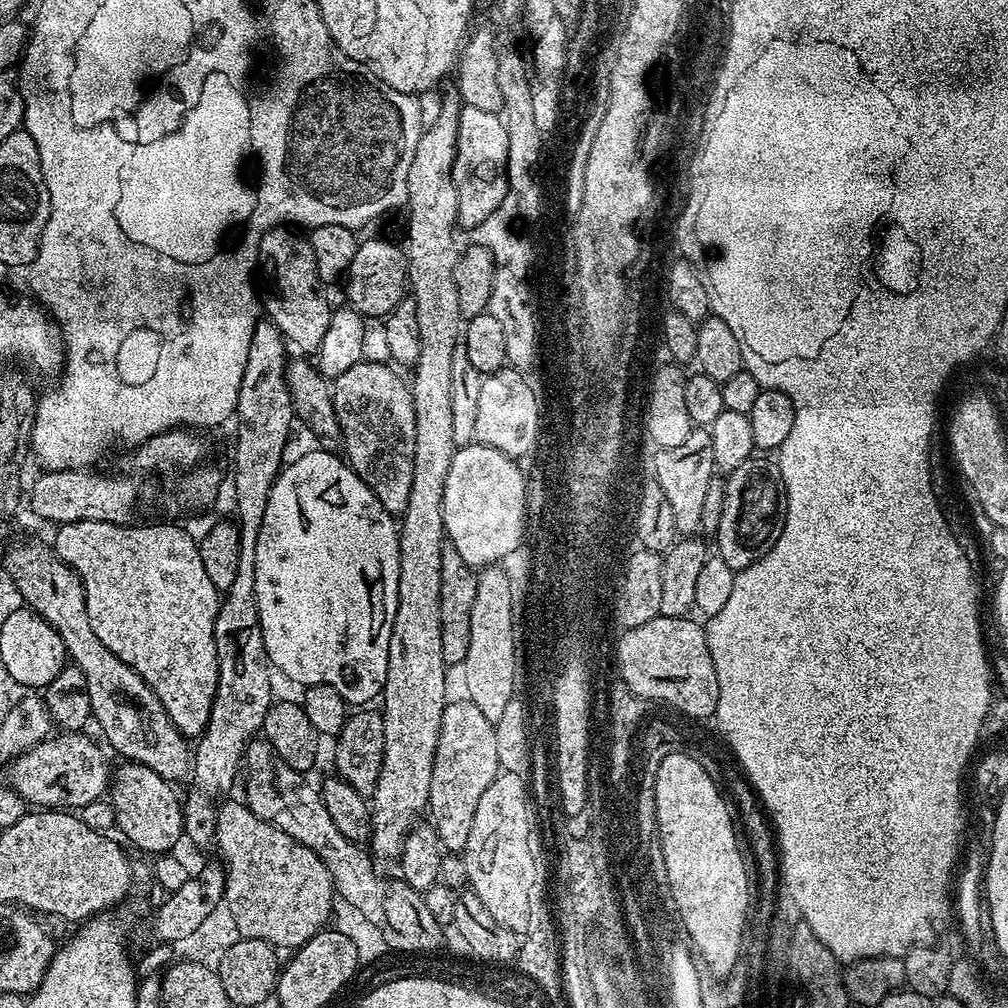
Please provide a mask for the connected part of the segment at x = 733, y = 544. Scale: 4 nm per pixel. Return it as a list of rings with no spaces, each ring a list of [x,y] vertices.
[[[753,455],[751,460],[742,462],[742,466],[738,466],[726,476],[728,482],[726,502],[722,502],[722,522],[716,531],[714,543],[720,547],[717,548],[718,555],[724,559],[726,566],[730,566],[733,570],[739,570],[758,562],[758,558],[762,558],[762,554],[766,554],[770,550],[770,546],[774,546],[774,542],[778,542],[778,534],[782,534],[784,529],[786,490],[782,482],[780,465],[775,459],[767,460],[764,456],[767,455]]]

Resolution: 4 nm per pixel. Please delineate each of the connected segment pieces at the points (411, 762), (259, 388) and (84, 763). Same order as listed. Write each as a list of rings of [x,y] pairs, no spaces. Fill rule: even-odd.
[[[459,95],[448,96],[440,104],[440,109],[436,112],[436,117],[431,120],[430,123],[421,131],[420,141],[418,146],[414,150],[414,162],[410,162],[410,178],[406,178],[406,194],[408,195],[408,203],[406,205],[406,211],[408,211],[408,237],[402,240],[402,247],[404,250],[404,257],[408,259],[408,283],[410,285],[410,297],[417,303],[418,312],[418,329],[421,335],[420,349],[418,350],[417,360],[414,363],[414,370],[412,380],[410,376],[410,387],[412,389],[412,397],[414,398],[414,418],[416,419],[416,433],[414,434],[414,486],[410,490],[410,502],[406,504],[406,510],[402,513],[402,519],[398,524],[398,531],[400,533],[400,573],[398,574],[398,606],[396,607],[396,613],[394,614],[394,626],[392,627],[392,633],[390,634],[390,654],[388,655],[388,669],[386,670],[386,682],[384,683],[384,691],[382,693],[382,701],[384,700],[384,708],[382,707],[382,715],[384,718],[384,757],[382,758],[382,766],[380,767],[380,773],[378,774],[378,782],[376,788],[370,794],[370,807],[372,809],[372,834],[370,837],[370,852],[373,857],[379,858],[379,856],[392,856],[392,858],[399,857],[402,846],[404,845],[404,838],[408,835],[408,831],[421,819],[422,813],[428,806],[428,795],[430,794],[430,778],[432,777],[432,771],[434,770],[434,754],[436,753],[436,747],[438,746],[438,734],[440,733],[440,727],[442,726],[442,714],[444,713],[444,706],[449,699],[448,696],[448,684],[444,681],[444,671],[446,671],[446,665],[442,658],[442,550],[446,543],[446,537],[444,534],[444,519],[442,518],[442,502],[444,501],[444,487],[446,486],[446,474],[450,474],[450,462],[454,458],[456,453],[457,444],[454,442],[454,402],[452,401],[452,375],[454,374],[454,350],[461,343],[462,340],[462,313],[461,306],[459,304],[459,288],[458,282],[455,281],[455,268],[456,264],[460,260],[462,253],[461,246],[456,245],[456,228],[458,229],[458,221],[460,218],[460,211],[458,210],[458,190],[454,186],[454,162],[456,161],[456,147],[458,146],[458,126],[460,125],[460,109],[462,107],[462,100]]]
[[[271,321],[258,322],[247,351],[246,369],[242,374],[242,385],[238,392],[238,406],[234,413],[236,424],[236,440],[234,442],[234,492],[236,494],[236,510],[240,542],[250,542],[252,536],[258,536],[262,520],[265,518],[266,502],[273,482],[284,464],[284,450],[288,444],[292,422],[296,420],[292,396],[289,394],[287,382],[287,343],[281,332]]]
[[[64,730],[60,734],[49,735],[47,740],[35,744],[29,752],[15,757],[7,765],[6,780],[29,805],[44,810],[81,810],[109,791],[109,753],[103,747],[100,749],[90,737],[84,736],[83,731]]]

